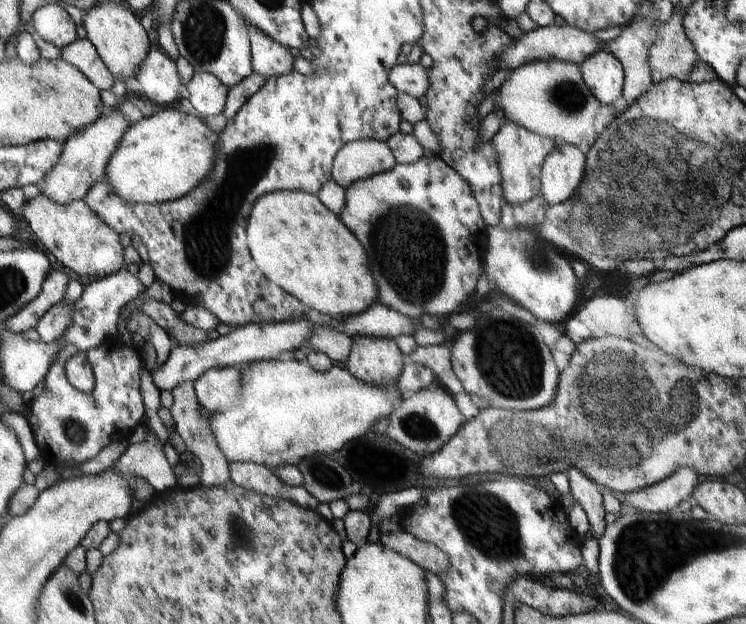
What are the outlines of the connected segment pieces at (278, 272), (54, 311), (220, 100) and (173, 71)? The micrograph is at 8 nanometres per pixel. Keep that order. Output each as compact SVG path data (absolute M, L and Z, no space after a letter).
M274 191L255 201L246 225L247 245L256 266L278 287L310 309L335 317L364 312L378 302L379 290L368 255L360 241L316 195L304 191Z
M61 301L55 304L35 326L36 332L45 343L59 340L71 325L73 306Z
M194 71L187 88L188 101L202 118L218 116L224 110L229 88L213 74Z
M151 48L140 65L136 80L142 85L143 98L163 107L174 107L180 102L182 80L176 63L162 50Z

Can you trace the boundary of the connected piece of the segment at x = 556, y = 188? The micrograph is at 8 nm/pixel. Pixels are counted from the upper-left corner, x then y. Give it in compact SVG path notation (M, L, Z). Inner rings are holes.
M564 141L557 142L541 168L541 197L549 205L566 202L584 176L585 154Z

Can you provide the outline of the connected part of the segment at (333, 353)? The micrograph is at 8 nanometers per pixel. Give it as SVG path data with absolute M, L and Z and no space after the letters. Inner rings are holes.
M313 325L313 332L307 344L326 354L336 365L344 366L349 359L351 343L352 338L332 326Z

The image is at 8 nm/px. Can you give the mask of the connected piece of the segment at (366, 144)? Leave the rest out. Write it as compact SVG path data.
M360 139L345 144L336 153L331 179L346 188L357 180L388 172L397 163L387 141Z

